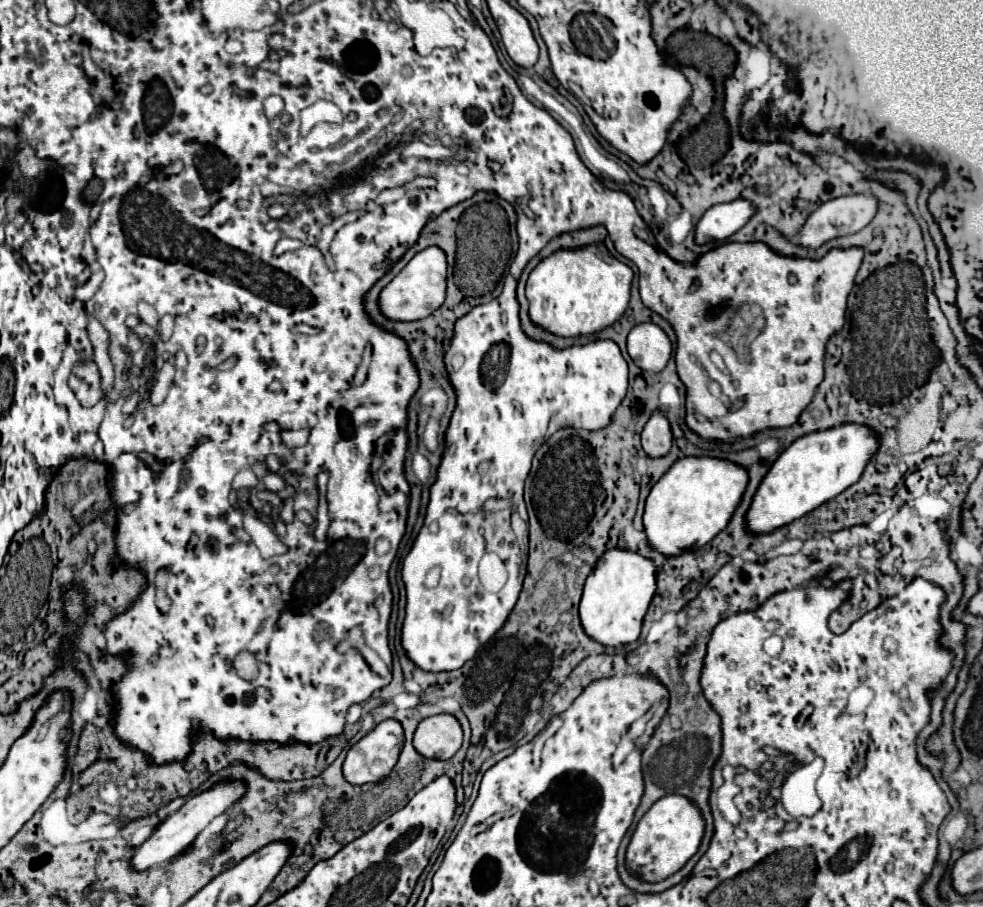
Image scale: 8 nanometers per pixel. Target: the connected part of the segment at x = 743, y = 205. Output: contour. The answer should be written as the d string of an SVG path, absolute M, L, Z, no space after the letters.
M734 200L728 204L716 204L696 224L694 242L706 244L710 240L722 242L738 232L754 214L754 206L748 200Z

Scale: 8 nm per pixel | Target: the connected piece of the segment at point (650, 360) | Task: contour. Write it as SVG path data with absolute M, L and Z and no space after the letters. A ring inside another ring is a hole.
M638 324L626 340L628 356L644 372L660 372L672 356L672 344L656 324Z

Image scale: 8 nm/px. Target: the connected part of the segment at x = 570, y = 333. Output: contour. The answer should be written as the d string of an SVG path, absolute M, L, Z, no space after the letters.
M596 244L580 250L558 250L552 256L544 258L528 276L526 282L526 298L530 304L528 316L536 326L544 328L554 336L562 336L562 338L588 336L612 326L626 312L630 300L630 284L632 284L632 270L618 260L610 264L604 262L598 256Z

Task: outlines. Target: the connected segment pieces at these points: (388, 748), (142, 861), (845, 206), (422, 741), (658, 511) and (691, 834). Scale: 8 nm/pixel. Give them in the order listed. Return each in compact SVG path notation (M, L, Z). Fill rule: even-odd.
M384 720L380 722L372 732L368 732L364 738L360 738L346 754L346 760L342 764L344 780L350 784L366 784L366 782L378 782L390 774L394 768L398 754L404 744L404 732L402 726L396 720Z
M222 782L216 784L212 790L198 794L194 798L190 798L178 812L174 812L172 816L168 816L152 834L150 838L142 844L142 848L138 848L134 852L134 856L130 858L130 866L132 870L148 870L154 866L160 866L164 862L168 862L170 858L174 858L178 852L182 852L184 846L188 846L216 816L224 814L242 794L244 794L246 786L242 782Z
M870 194L840 196L840 198L836 198L836 200L824 202L824 204L820 204L820 206L808 216L808 220L804 222L804 226L800 228L800 232L798 232L798 244L804 246L804 248L810 248L810 250L816 250L816 248L820 248L822 244L826 244L826 242L832 240L832 238L854 234L854 232L862 230L866 224L870 224L870 220L874 218L876 210L878 210L878 202L876 202L876 198L870 196Z
M450 714L428 716L418 724L412 746L422 758L448 760L462 746L462 728Z
M680 458L650 490L644 502L642 526L650 546L676 556L708 544L730 522L748 484L748 472L728 460L716 458Z
M676 796L660 798L632 832L632 838L626 846L626 868L632 876L638 876L644 882L662 882L678 872L696 854L702 836L704 818L694 802Z

